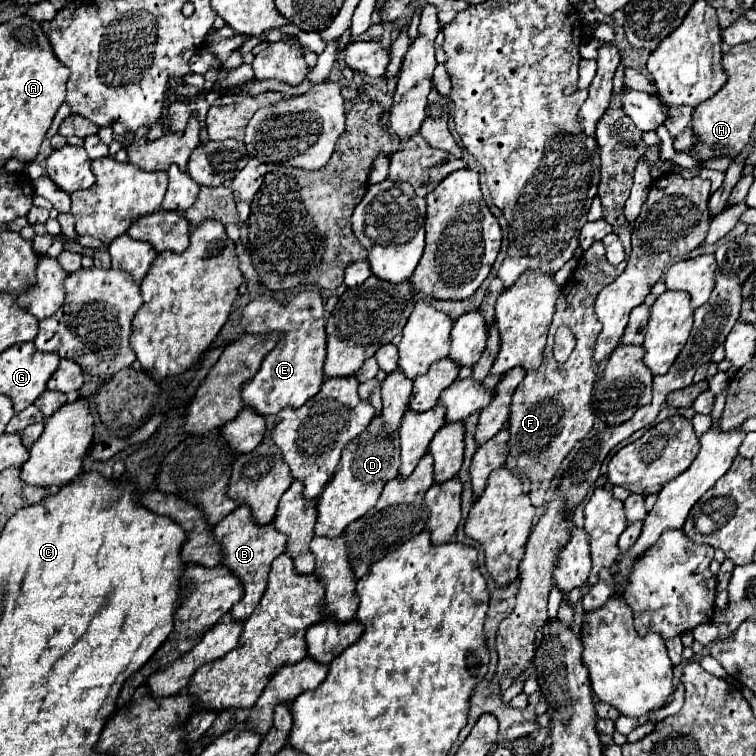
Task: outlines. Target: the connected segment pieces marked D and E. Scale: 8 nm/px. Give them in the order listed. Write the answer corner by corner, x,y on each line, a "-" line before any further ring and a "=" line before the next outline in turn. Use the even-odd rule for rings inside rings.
378,414
374,422
354,442
350,442
344,448
336,474
316,500
318,516
314,534
326,538
338,538
348,524
352,524
354,520
358,520
360,516
364,516
368,510
374,508
384,484
398,476
398,466
400,466
400,444
396,442
396,432
388,434
388,430
380,426
380,414
=
300,292
292,302
280,304
276,298
260,296
246,304
240,318
244,334
280,332
280,340
272,352
266,354
254,378
244,382
242,400
260,416
274,416
284,408
300,408
308,398
316,396
322,382
322,364
326,360
326,330
324,330
324,304
316,292

